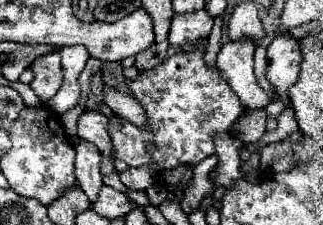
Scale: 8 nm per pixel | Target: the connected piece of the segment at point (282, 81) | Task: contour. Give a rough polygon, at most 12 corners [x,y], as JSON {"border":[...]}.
{"border":[[290,35],[268,45],[268,79],[278,97],[266,107],[278,115],[296,83],[302,53]]}

